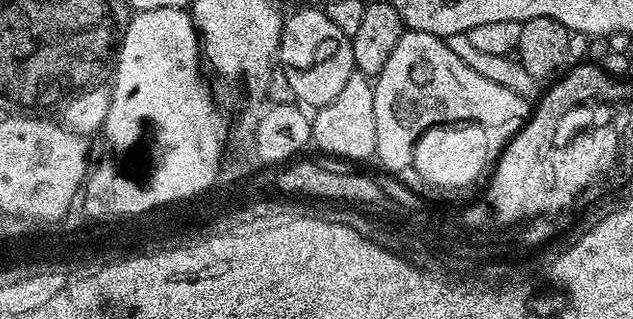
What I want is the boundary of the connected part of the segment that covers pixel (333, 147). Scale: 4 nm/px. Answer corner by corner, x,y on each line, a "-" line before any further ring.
355,71
348,83
332,102
319,108
311,118
312,140
324,152
346,159
373,158
376,152
373,84
371,80

